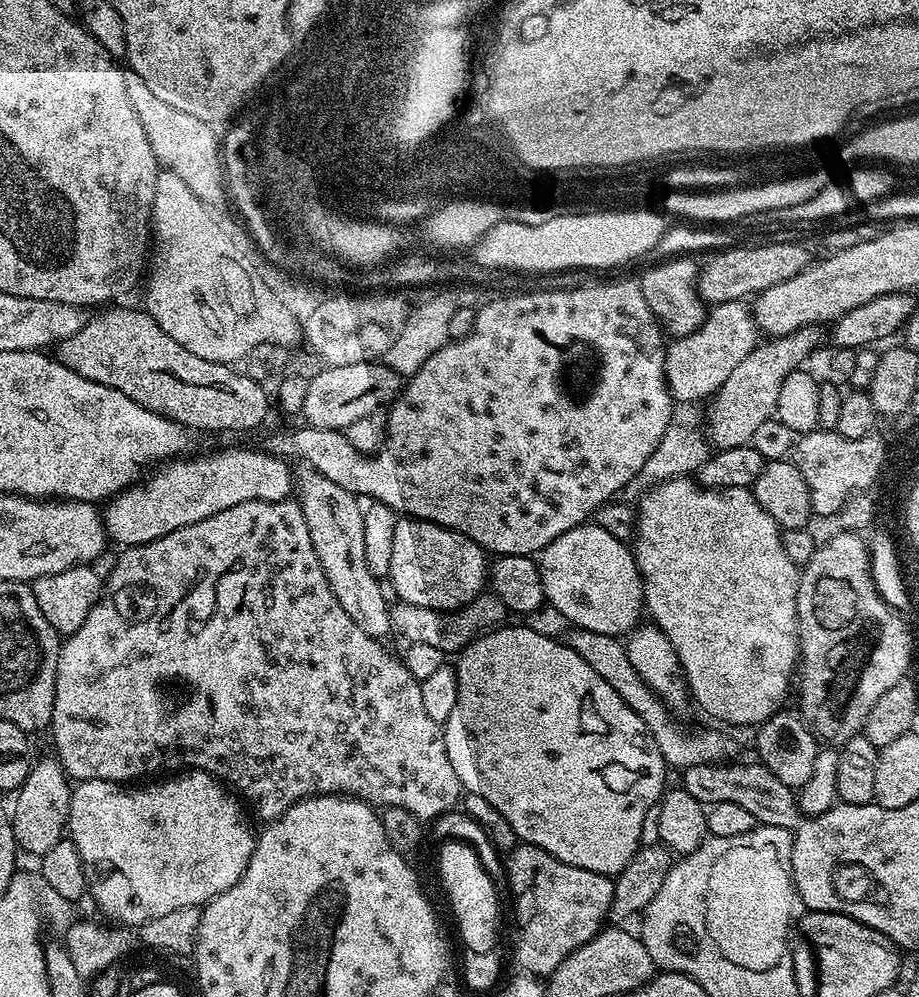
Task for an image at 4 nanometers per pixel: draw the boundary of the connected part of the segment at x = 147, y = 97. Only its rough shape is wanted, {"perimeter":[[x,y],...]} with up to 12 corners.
{"perimeter":[[126,74],[130,106],[156,163],[221,203],[215,127],[167,106]]}

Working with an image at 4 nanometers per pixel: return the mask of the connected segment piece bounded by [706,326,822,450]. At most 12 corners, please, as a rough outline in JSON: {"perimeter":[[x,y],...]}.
{"perimeter":[[813,326],[765,339],[711,397],[713,449],[751,444]]}

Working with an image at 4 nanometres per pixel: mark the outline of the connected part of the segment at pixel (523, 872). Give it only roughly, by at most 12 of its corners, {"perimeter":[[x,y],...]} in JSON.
{"perimeter":[[521,843],[516,960],[547,978],[605,927],[613,877]]}

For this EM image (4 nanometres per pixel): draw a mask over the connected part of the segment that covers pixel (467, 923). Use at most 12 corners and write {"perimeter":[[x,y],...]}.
{"perimeter":[[441,843],[440,880],[463,947],[500,936],[497,881],[475,849]]}

